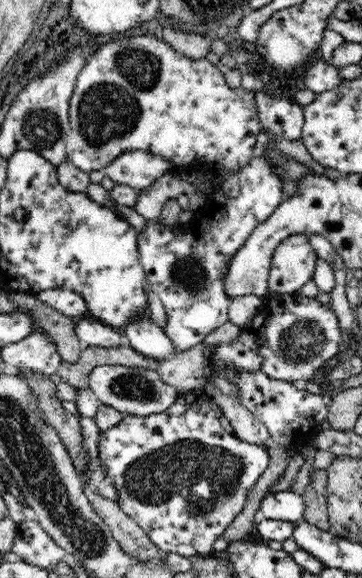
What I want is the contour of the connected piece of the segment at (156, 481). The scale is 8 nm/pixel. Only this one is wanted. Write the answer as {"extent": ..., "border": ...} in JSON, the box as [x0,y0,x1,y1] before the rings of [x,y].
{"extent":[98,390,269,558],"border":[[[194,390],[179,391],[175,403],[163,412],[123,416],[119,423],[100,433],[98,450],[100,460],[115,484],[120,508],[143,529],[158,549],[187,558],[213,555],[213,543],[243,511],[249,491],[269,465],[267,449],[228,433],[217,418],[213,404]]]}

